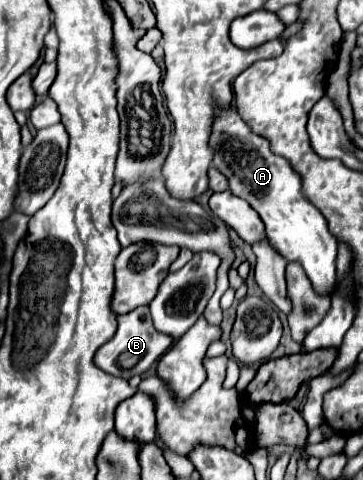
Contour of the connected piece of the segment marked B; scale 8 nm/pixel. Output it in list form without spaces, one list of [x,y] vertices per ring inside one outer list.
[[[139,306],[123,316],[117,316],[117,322],[119,322],[119,328],[115,336],[111,338],[111,342],[101,346],[99,352],[95,354],[95,364],[113,376],[121,376],[129,380],[135,374],[145,374],[153,366],[153,362],[159,360],[167,352],[167,348],[173,344],[171,336],[155,330],[151,322],[149,306]]]

